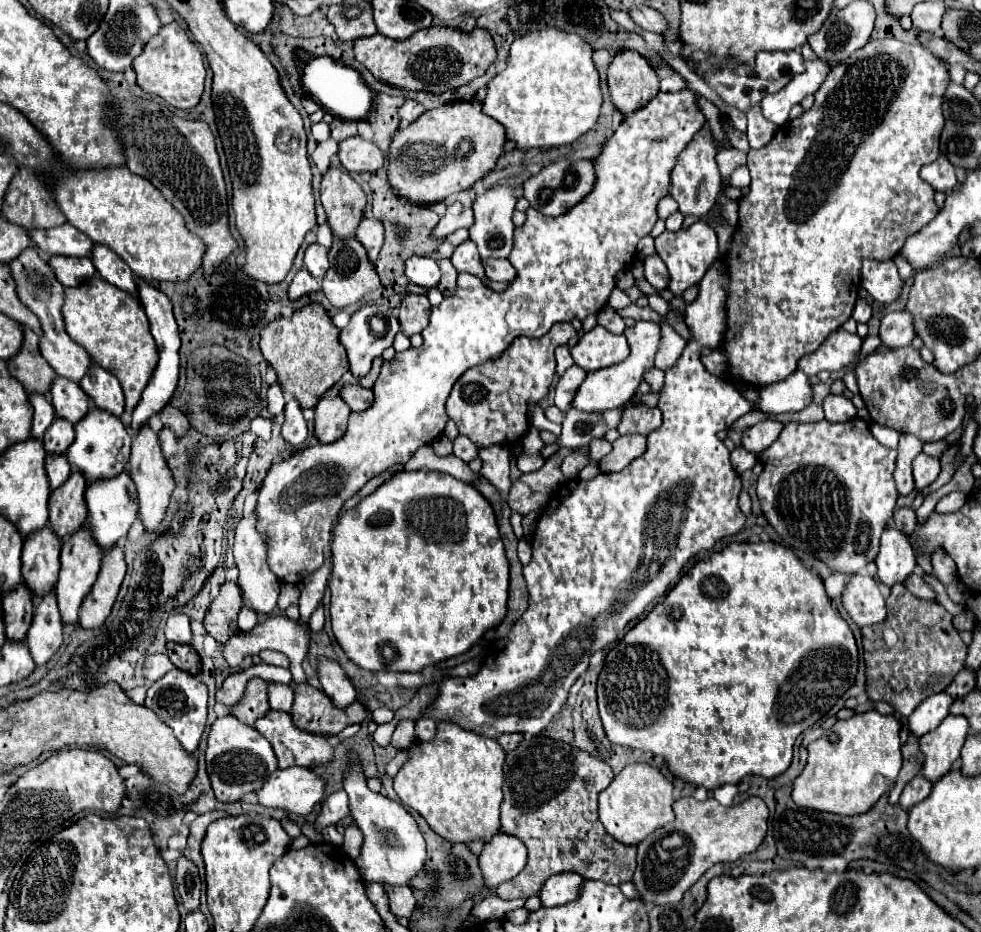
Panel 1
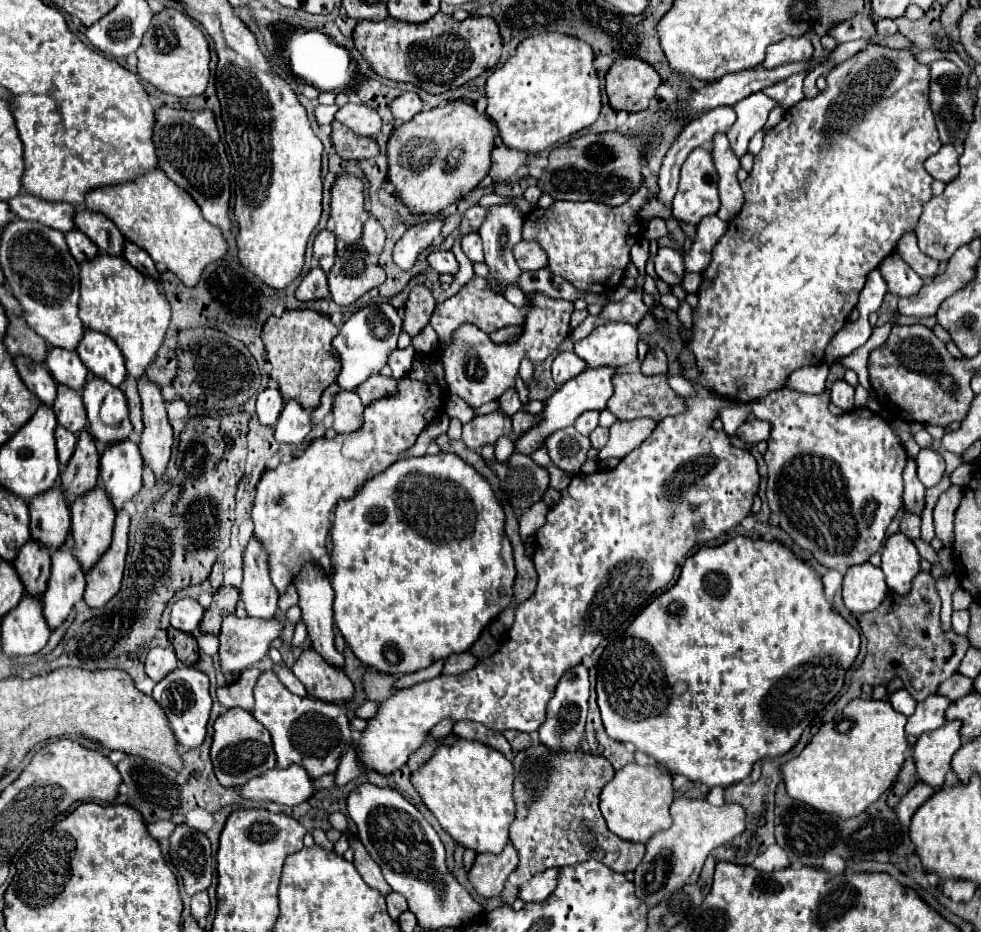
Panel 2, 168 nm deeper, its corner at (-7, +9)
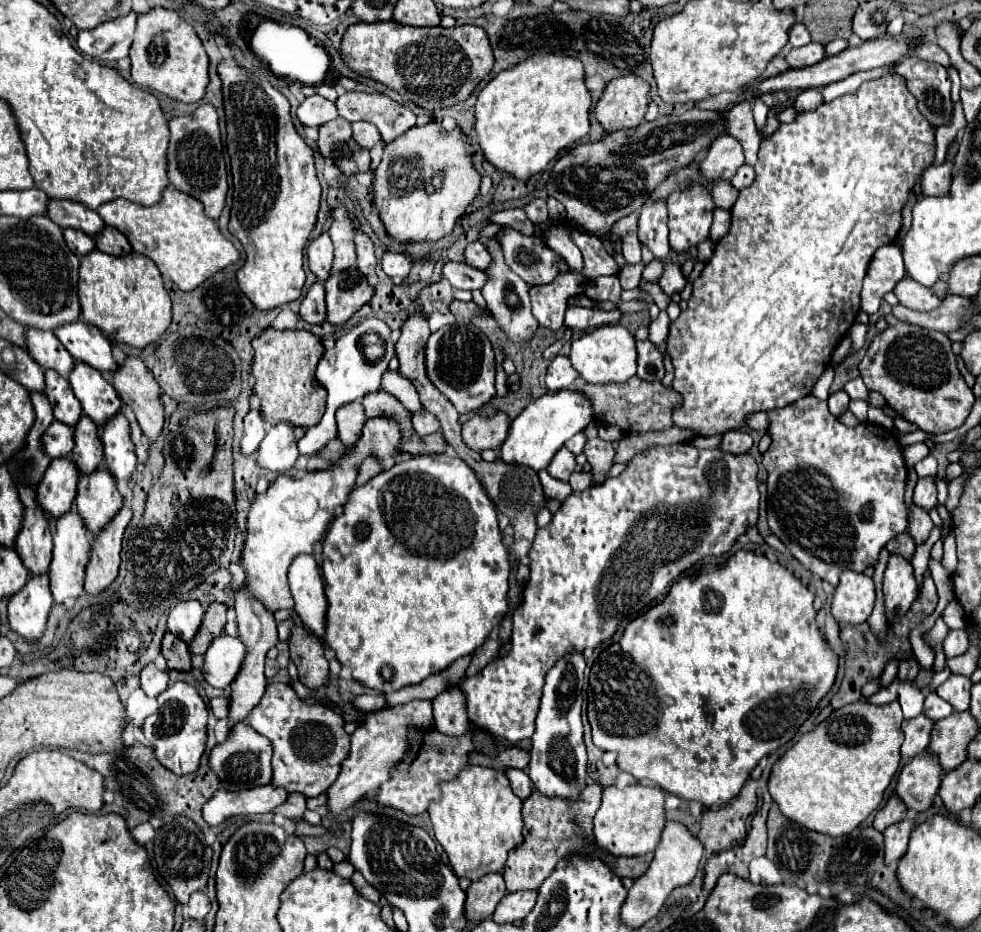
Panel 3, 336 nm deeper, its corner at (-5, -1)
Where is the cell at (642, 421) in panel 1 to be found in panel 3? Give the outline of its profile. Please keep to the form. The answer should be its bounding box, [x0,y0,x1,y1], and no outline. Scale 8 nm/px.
[579,375,681,433]

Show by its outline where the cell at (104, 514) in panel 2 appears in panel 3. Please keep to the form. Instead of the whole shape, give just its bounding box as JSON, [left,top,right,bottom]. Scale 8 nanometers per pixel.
[75,467,123,535]

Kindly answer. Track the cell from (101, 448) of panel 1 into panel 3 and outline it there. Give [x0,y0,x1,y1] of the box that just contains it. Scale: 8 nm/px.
[69,361,123,425]

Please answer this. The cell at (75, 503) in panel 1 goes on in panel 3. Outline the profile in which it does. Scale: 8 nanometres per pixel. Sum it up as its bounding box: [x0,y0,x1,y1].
[71,415,103,473]

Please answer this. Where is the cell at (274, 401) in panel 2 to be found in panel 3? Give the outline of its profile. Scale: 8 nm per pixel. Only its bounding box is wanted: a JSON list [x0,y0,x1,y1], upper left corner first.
[241,409,265,455]

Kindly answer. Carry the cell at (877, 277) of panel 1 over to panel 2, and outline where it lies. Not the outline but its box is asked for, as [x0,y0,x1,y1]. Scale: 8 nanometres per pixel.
[879,253,923,297]

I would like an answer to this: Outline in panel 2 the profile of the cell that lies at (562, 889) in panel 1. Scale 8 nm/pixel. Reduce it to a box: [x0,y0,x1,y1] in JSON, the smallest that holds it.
[519,869,559,903]

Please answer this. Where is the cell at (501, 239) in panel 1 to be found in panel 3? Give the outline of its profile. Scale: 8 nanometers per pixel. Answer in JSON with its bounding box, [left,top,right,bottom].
[481,237,539,343]

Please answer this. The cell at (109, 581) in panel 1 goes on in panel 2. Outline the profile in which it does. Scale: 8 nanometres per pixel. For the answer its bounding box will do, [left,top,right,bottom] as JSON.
[85,511,129,609]

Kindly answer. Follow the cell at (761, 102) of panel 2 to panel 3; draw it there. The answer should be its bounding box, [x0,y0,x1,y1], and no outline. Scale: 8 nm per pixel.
[697,135,745,183]

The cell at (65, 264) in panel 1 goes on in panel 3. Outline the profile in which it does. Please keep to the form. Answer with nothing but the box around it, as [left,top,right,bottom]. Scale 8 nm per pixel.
[63,229,95,257]

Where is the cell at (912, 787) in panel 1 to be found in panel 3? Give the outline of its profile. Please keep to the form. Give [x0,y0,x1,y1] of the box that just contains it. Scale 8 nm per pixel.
[883,813,915,865]

